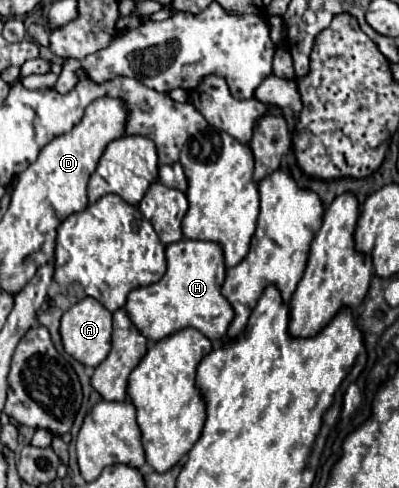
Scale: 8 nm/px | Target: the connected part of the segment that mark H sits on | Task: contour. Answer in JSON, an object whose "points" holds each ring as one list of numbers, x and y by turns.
{"points":[[183,238,167,246,167,272,165,276,145,288,135,288,127,296,125,310,133,324,147,340,161,340,183,328,201,330,211,342,221,340,235,316,233,306,221,294,225,280,225,258,217,242]]}

